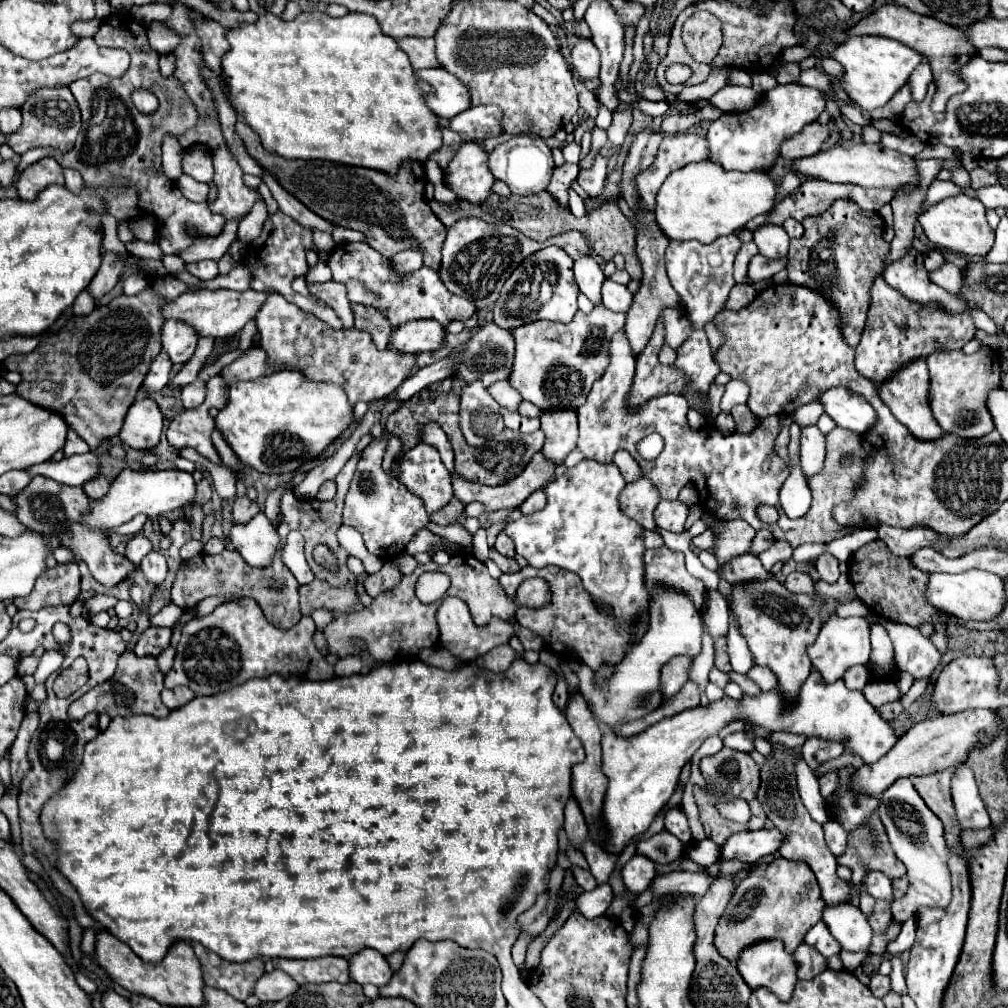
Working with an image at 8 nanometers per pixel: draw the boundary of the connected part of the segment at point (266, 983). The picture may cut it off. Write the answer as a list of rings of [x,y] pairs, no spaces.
[[[279,968],[269,974],[263,974],[255,984],[255,996],[261,1002],[279,1002],[281,998],[293,994],[293,990],[299,990],[299,984]]]

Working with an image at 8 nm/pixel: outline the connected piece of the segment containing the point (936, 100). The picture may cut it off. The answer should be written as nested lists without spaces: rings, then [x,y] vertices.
[[[885,4],[879,10],[875,10],[873,14],[869,14],[867,18],[863,18],[859,24],[855,24],[849,30],[851,36],[885,36],[897,42],[903,42],[905,46],[917,50],[919,54],[923,54],[929,62],[931,62],[931,70],[935,76],[935,84],[937,84],[937,92],[931,100],[931,110],[933,112],[943,112],[945,104],[951,96],[959,94],[961,90],[965,90],[965,82],[961,82],[961,66],[965,66],[965,62],[969,62],[973,56],[977,56],[977,48],[965,38],[965,34],[949,24],[943,24],[931,16],[921,16],[917,12],[911,12],[905,6],[895,6],[895,4]]]

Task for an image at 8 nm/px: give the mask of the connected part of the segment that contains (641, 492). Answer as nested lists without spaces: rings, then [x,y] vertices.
[[[639,478],[633,484],[627,484],[619,494],[621,510],[645,530],[657,530],[653,520],[653,510],[657,504],[659,504],[659,492],[645,478]]]

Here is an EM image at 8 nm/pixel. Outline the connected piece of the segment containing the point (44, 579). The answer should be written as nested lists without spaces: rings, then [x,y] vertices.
[[[71,560],[67,564],[57,564],[55,568],[47,568],[45,574],[41,574],[41,578],[37,578],[35,582],[35,588],[29,596],[25,598],[15,598],[13,604],[17,608],[25,608],[25,610],[41,610],[43,606],[71,606],[79,594],[81,594],[81,576],[79,576],[79,568],[77,568],[77,562]]]

